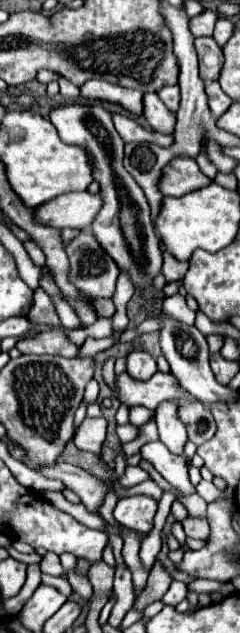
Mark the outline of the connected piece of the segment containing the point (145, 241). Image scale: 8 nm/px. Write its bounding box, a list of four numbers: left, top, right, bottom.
[49,102,163,290]

